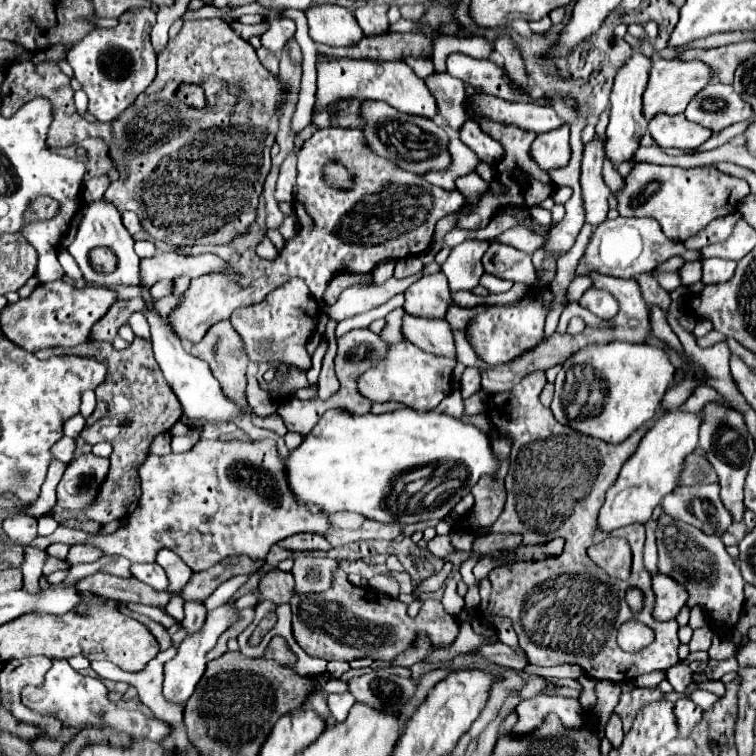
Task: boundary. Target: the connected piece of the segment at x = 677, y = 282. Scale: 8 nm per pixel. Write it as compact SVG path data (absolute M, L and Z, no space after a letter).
M653 272L653 276L657 278L659 286L665 288L667 292L671 292L671 290L675 290L675 288L681 286L681 276L679 276L679 272L661 272L661 274Z

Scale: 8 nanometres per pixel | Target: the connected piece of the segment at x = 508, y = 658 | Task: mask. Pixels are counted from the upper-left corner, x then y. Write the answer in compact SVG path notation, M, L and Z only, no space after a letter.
M501 642L499 644L489 644L489 646L481 646L481 648L477 648L477 654L481 654L483 658L489 658L495 664L509 666L513 670L523 670L527 666L527 658L517 656L509 646L501 644Z

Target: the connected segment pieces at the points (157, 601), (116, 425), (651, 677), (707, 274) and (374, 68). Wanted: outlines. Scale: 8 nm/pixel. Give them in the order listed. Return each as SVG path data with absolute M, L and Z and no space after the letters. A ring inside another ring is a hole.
M97 572L93 576L79 580L79 584L75 588L89 590L93 594L101 594L101 596L119 600L123 604L125 602L141 602L141 604L151 604L157 608L165 608L173 598L171 592L157 592L137 578L125 580L125 578L109 576L103 572Z
M135 338L135 342L121 352L117 352L109 342L83 342L79 348L69 348L69 352L107 364L107 378L95 388L97 406L87 418L81 438L87 444L97 444L103 440L113 444L109 474L99 486L93 504L83 510L87 518L109 524L117 518L129 516L137 506L141 496L139 466L145 462L153 438L161 432L169 432L171 426L181 418L181 408L175 400L175 394L171 394L171 388L163 380L161 368L153 358L149 342ZM121 490L123 494L119 494Z
M652 672L636 678L634 684L637 687L655 687L665 679L666 672Z
M709 258L703 260L703 282L705 284L717 284L727 282L735 272L733 260L721 260L721 258Z
M317 54L317 94L313 114L319 114L331 102L341 98L383 100L393 108L397 108L399 112L411 112L427 118L433 118L437 114L435 98L431 96L429 88L405 62L373 62L373 60L333 58Z

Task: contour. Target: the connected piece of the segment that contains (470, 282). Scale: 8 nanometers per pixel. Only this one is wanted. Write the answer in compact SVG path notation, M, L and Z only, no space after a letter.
M469 240L453 248L447 262L441 266L441 272L449 280L451 292L459 290L473 290L479 286L479 278L483 276L483 264L481 258L489 244L485 240Z

